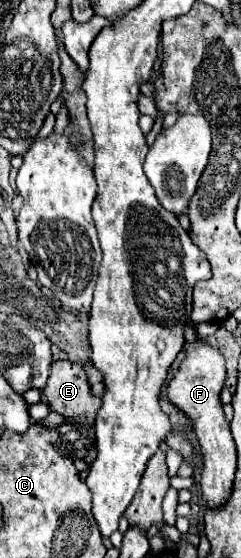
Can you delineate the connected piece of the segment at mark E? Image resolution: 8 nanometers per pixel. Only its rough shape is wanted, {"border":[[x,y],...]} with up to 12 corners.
{"border":[[54,361],[42,393],[66,423],[88,427],[100,399],[82,365]]}

